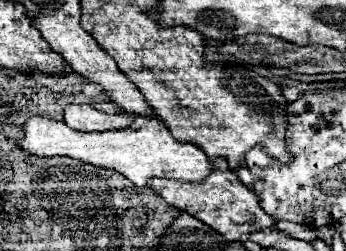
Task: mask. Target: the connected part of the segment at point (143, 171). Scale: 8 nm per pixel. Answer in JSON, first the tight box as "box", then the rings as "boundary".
{"box":[19,116,213,186],"boundary":[[[139,116],[129,128],[109,132],[79,132],[65,122],[53,122],[47,118],[29,118],[23,126],[25,136],[19,144],[37,156],[71,156],[83,162],[115,168],[127,176],[135,186],[149,186],[151,178],[173,178],[183,182],[203,182],[213,172],[213,160],[195,144],[179,142],[171,136],[169,128],[157,116]]]}

